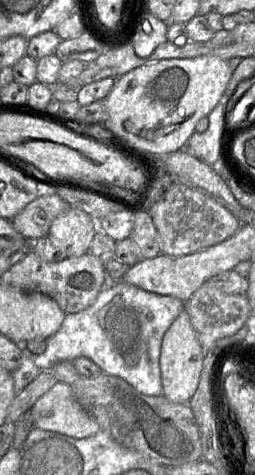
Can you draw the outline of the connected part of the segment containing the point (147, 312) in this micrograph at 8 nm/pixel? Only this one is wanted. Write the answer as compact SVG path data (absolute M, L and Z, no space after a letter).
M118 281L102 289L95 302L88 308L66 314L60 329L46 340L46 350L42 354L32 354L25 345L19 346L23 356L31 358L41 371L51 370L58 362L73 361L83 356L91 359L104 373L124 379L140 393L161 396L163 386L160 354L163 336L184 310L185 302L178 298L149 292L127 282Z

